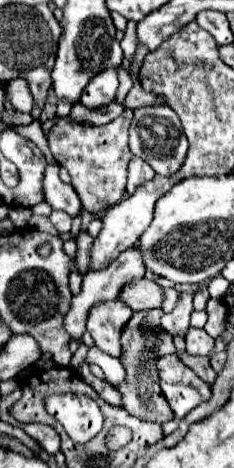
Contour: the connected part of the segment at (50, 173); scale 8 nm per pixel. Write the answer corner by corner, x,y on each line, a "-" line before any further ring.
48,164
44,170
44,202
52,206
52,210
64,210
70,216
76,216
80,212
80,200
74,192
72,184
64,184
58,176
60,164

